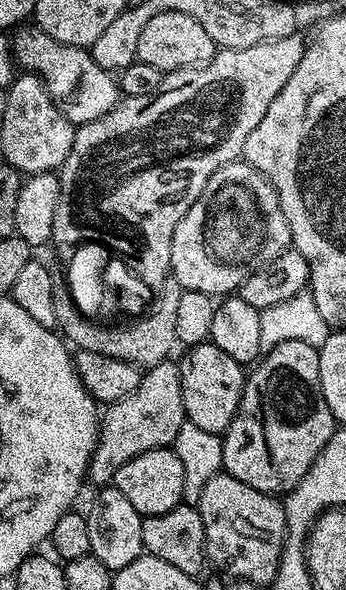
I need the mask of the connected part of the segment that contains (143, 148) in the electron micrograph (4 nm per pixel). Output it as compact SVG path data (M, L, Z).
M295 33L278 40L254 44L254 48L217 49L214 57L204 66L167 71L162 84L158 84L157 90L150 92L150 96L124 98L116 103L114 109L106 112L106 116L102 116L98 120L90 120L84 126L77 126L74 148L70 148L70 156L66 156L66 160L58 171L60 195L58 196L58 208L54 212L54 222L74 222L74 218L80 218L78 208L76 208L78 200L82 200L82 208L84 208L82 212L88 212L88 208L90 208L90 212L96 212L96 208L100 208L104 212L116 212L132 222L138 222L142 226L142 230L146 232L146 238L150 244L150 252L146 252L146 256L150 256L150 270L160 270L160 274L162 274L162 272L166 272L164 268L172 268L170 244L174 240L174 228L178 228L178 220L182 220L182 216L186 216L186 212L190 212L190 204L194 204L194 200L198 200L198 196L202 192L202 188L206 188L210 176L214 176L214 172L218 172L218 168L237 161L243 155L246 136L250 136L250 132L254 132L254 128L258 128L258 120L262 120L262 116L266 116L266 108L270 108L270 100L274 100L274 96L278 96L278 92L282 92L282 84L286 84L286 80L290 80L294 68L298 68L298 60L302 60L306 42L303 37L301 39L300 37L299 33Z

